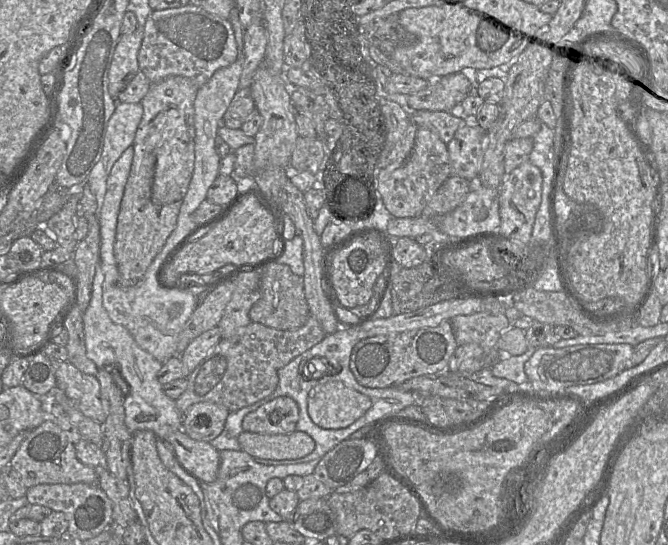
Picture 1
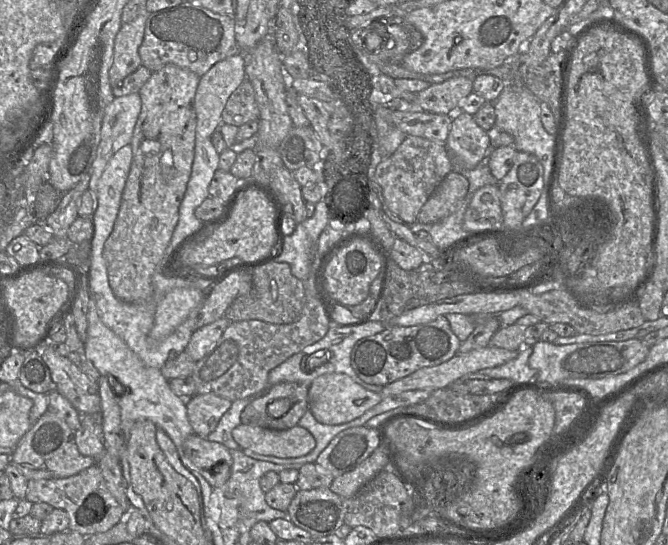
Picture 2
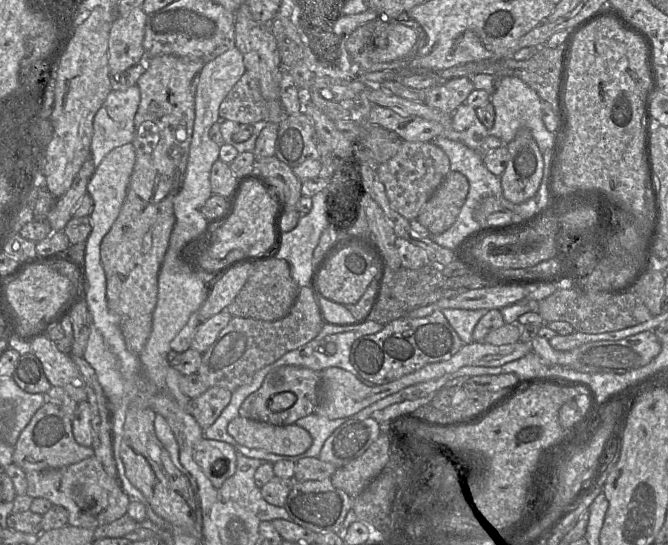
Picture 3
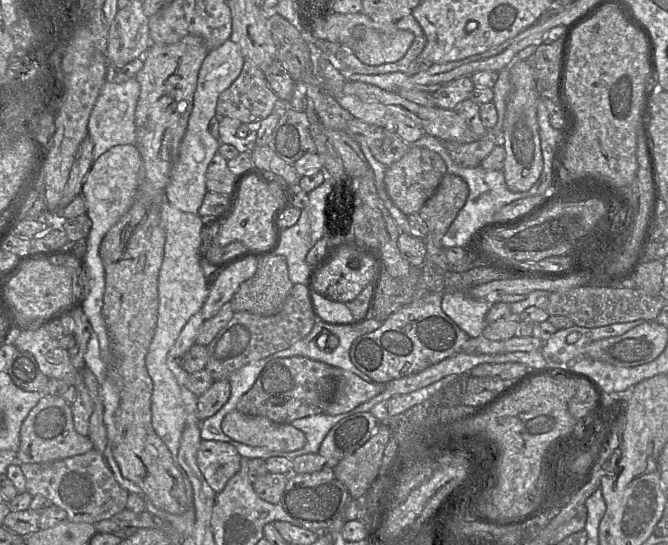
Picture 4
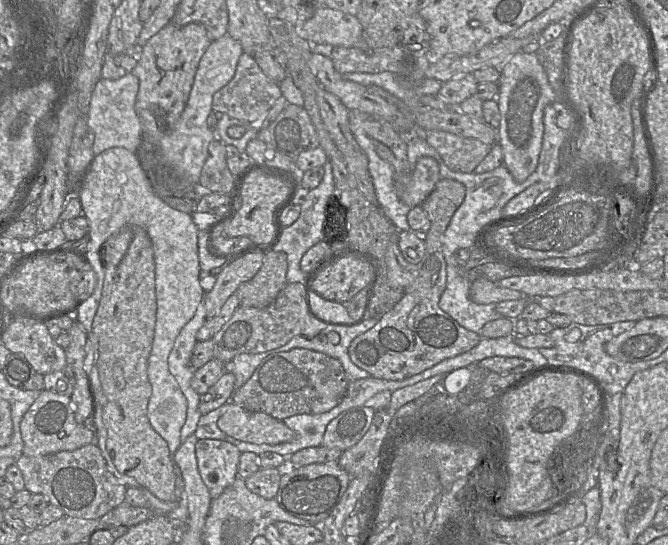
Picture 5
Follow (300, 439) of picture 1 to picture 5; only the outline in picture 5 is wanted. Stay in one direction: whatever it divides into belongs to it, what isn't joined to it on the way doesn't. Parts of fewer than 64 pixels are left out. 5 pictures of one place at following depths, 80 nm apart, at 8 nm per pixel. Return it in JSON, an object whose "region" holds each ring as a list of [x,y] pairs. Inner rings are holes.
{"region":[[[232,401],[218,419],[218,427],[226,435],[253,444],[281,444],[292,442],[296,433],[278,420],[263,412],[248,411]]]}

